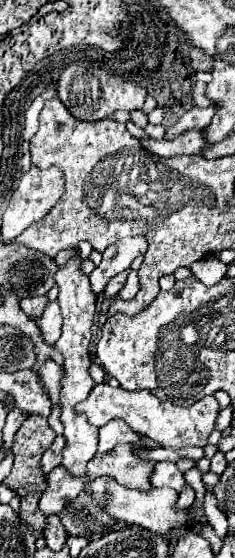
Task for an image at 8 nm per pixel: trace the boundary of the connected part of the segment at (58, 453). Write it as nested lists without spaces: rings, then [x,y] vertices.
[[[60,435],[60,437],[56,437],[54,439],[54,443],[52,443],[52,447],[50,449],[46,449],[44,451],[44,455],[42,455],[42,471],[44,473],[50,473],[56,465],[60,465],[60,461],[62,461],[62,449],[64,449],[64,437]]]

